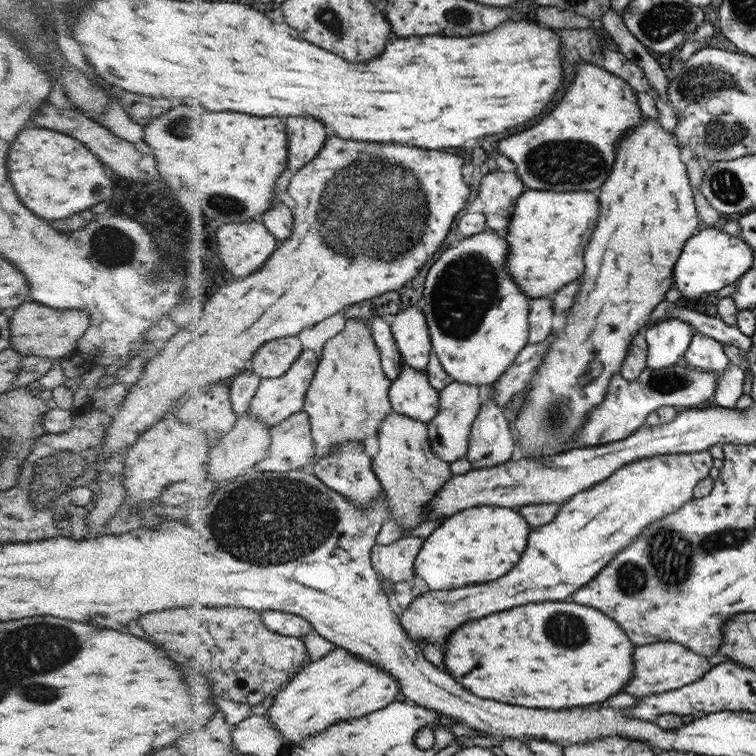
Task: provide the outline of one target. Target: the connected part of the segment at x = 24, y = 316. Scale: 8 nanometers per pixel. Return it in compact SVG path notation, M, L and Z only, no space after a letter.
M38 302L22 304L10 318L10 342L16 352L42 358L65 358L76 348L76 341L86 333L90 318L86 310L52 310Z

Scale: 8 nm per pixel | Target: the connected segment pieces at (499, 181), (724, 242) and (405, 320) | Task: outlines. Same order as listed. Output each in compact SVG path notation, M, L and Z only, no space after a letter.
M490 172L482 177L478 198L482 200L486 227L504 234L514 216L516 201L526 192L526 184L515 172Z
M703 226L702 230L697 231L696 237L687 243L681 258L676 262L674 288L680 290L682 297L687 299L716 293L747 274L754 261L755 250L752 250L742 236L729 236L721 227L717 229Z
M416 306L403 307L403 311L391 320L406 365L426 373L435 352L426 312Z

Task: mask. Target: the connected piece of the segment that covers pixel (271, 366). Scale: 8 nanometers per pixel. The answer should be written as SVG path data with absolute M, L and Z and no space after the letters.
M299 336L278 338L259 349L253 358L253 371L263 379L278 379L298 362L305 348Z

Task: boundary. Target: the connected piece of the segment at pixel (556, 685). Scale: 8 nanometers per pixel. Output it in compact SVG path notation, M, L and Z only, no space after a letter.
M570 599L536 602L456 630L446 646L448 672L480 698L528 708L574 708L604 702L630 682L634 672L630 642L616 619L596 607Z

